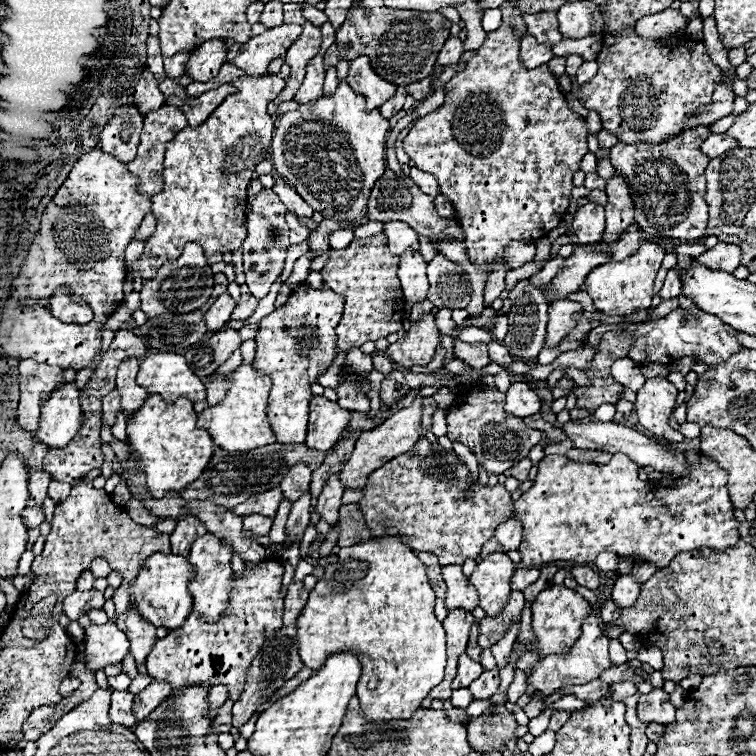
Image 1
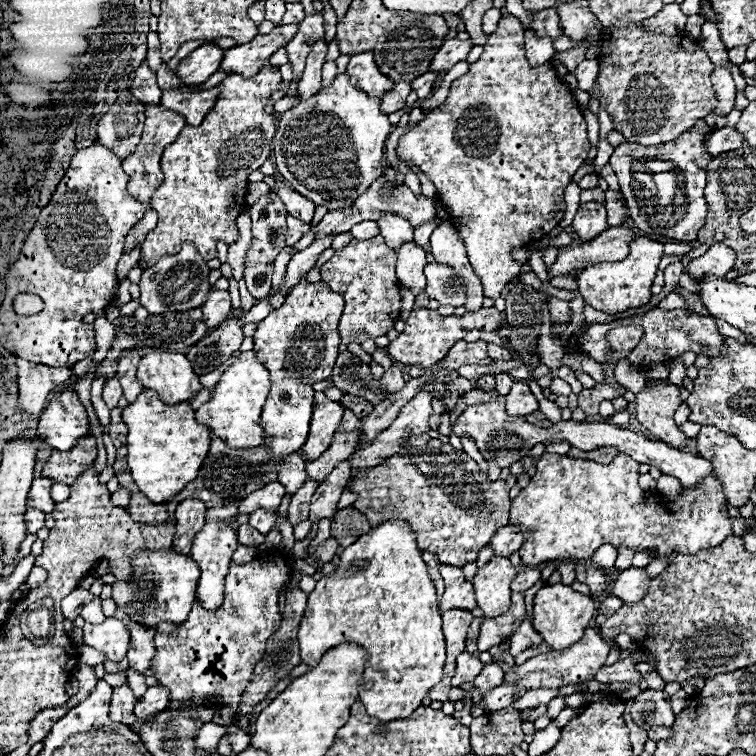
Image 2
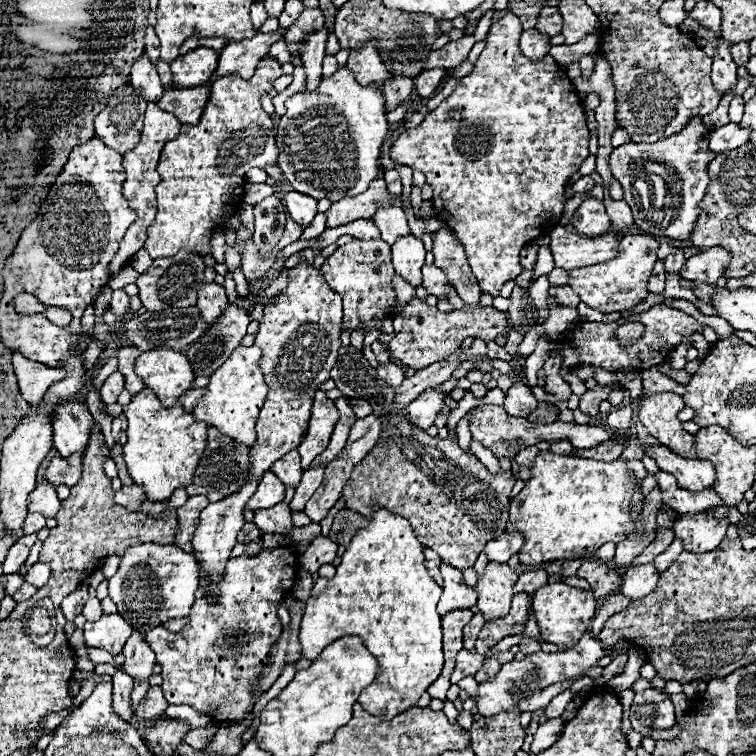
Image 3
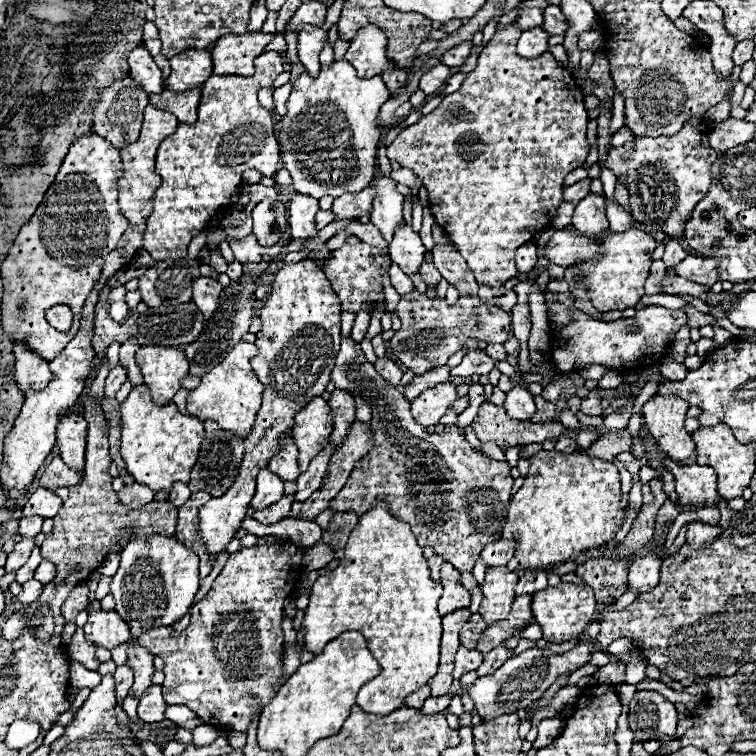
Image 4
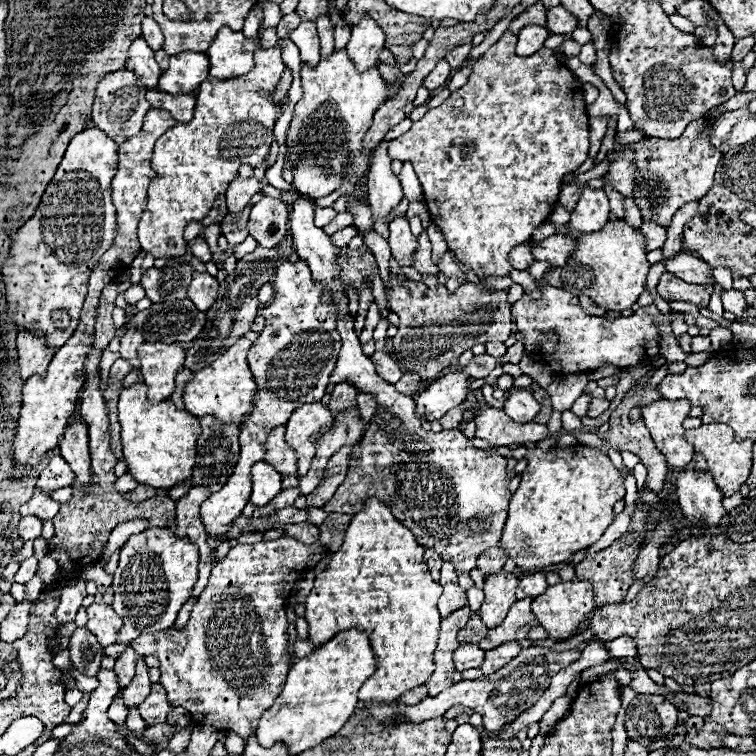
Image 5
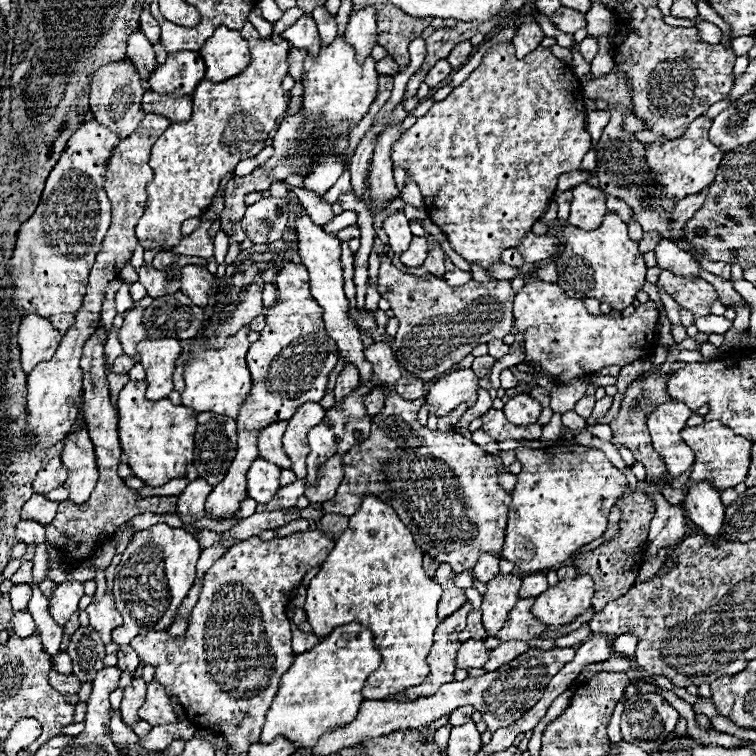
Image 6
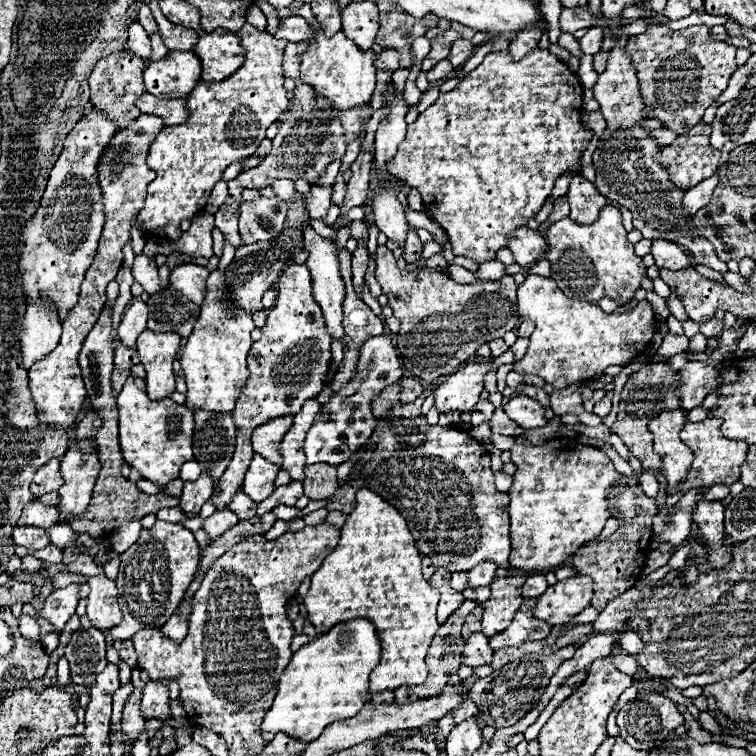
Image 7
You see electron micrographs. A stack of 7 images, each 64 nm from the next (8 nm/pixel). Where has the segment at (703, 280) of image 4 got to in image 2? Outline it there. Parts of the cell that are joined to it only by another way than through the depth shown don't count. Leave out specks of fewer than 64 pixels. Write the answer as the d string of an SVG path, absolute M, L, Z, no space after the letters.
M716 242L706 254L700 258L694 258L688 264L688 276L698 280L704 276L724 276L726 272L732 270L736 260L736 252L720 242Z

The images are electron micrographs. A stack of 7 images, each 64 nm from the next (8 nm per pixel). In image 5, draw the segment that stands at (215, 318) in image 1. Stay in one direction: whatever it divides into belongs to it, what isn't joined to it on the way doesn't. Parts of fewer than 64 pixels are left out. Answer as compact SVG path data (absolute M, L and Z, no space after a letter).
M192 272L192 282L188 286L188 298L202 310L206 312L214 300L216 300L216 292L218 292L218 280L214 276L210 276L208 272Z

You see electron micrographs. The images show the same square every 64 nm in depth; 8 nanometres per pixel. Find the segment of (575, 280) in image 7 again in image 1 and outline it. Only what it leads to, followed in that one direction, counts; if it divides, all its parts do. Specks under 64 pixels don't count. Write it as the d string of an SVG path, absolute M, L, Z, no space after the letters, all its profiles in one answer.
M646 240L630 258L622 262L608 262L608 264L596 266L584 280L586 292L590 294L596 310L606 316L628 316L628 314L634 314L636 310L650 308L652 294L654 294L652 284L654 284L656 272L660 270L660 262L664 254L666 254L664 248Z

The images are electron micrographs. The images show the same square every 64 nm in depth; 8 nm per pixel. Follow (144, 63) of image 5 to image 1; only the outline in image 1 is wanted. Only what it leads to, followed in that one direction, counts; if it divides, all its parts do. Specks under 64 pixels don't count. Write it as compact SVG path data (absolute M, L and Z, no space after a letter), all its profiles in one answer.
M148 68L142 70L142 76L134 88L134 100L140 106L142 114L148 114L148 110L158 110L160 106L164 106L164 94L160 92L158 82Z

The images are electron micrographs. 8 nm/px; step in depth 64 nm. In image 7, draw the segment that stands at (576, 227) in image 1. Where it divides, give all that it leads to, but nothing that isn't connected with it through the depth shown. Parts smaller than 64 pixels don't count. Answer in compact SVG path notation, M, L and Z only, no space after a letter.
M576 174L570 180L570 188L566 196L572 210L570 218L574 222L594 222L596 214L600 214L600 206L604 206L606 202L606 198L598 194L596 186L580 174Z

